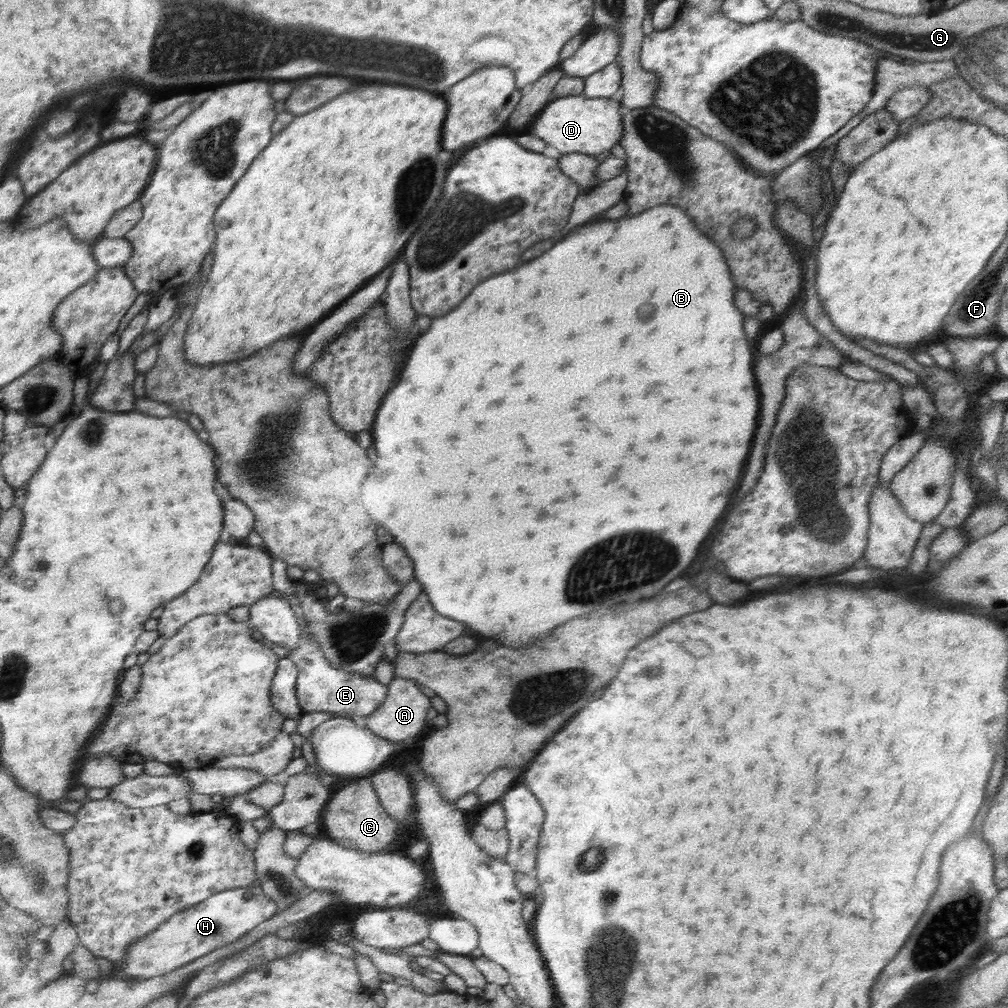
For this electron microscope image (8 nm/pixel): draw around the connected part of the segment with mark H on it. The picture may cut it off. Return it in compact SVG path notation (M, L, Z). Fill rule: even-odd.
M250 885L219 892L204 902L177 912L158 929L133 942L128 947L123 965L116 969L122 970L121 980L149 979L171 973L238 940L278 912L277 904L260 887Z

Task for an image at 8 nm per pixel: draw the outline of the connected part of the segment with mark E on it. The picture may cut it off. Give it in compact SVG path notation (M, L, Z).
M302 632L298 648L290 654L289 660L296 663L299 673L296 679L295 695L302 713L330 712L333 716L352 721L361 721L372 714L386 698L387 686L375 677L363 677L334 668L320 650L320 644L312 640L310 633Z

